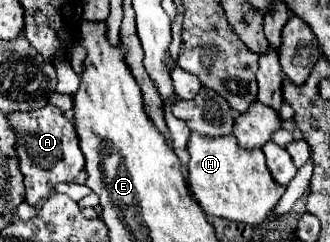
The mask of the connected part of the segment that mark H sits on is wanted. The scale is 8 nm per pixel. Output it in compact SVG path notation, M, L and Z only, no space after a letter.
M192 133L188 153L188 185L206 215L246 225L260 225L286 191L286 187L280 187L270 175L262 149L242 149L238 141L234 141L234 135L210 139Z

